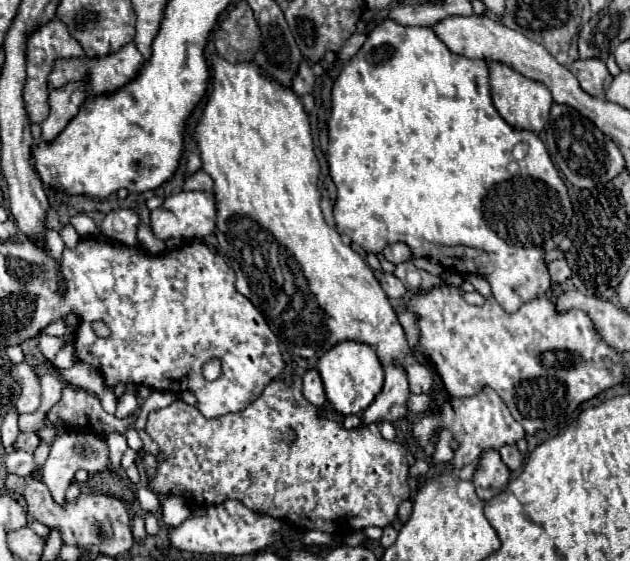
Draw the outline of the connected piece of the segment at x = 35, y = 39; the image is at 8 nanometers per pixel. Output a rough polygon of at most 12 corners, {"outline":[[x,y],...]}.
{"outline":[[53,18],[27,36],[23,102],[31,124],[49,114],[47,76],[57,58],[83,58]]}

